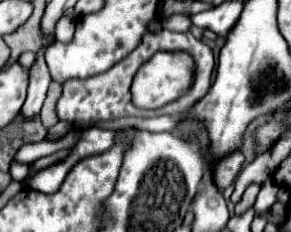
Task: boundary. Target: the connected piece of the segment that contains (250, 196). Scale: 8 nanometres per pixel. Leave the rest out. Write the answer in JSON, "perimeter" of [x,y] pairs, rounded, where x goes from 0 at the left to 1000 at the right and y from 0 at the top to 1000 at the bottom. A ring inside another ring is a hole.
{"perimeter":[[[863,793],[842,828],[835,828],[835,845],[828,845],[828,862],[808,879],[808,922],[814,931],[828,931],[828,922],[842,922],[869,879],[876,879],[876,853],[883,853],[883,836],[890,836],[890,793]]]}

